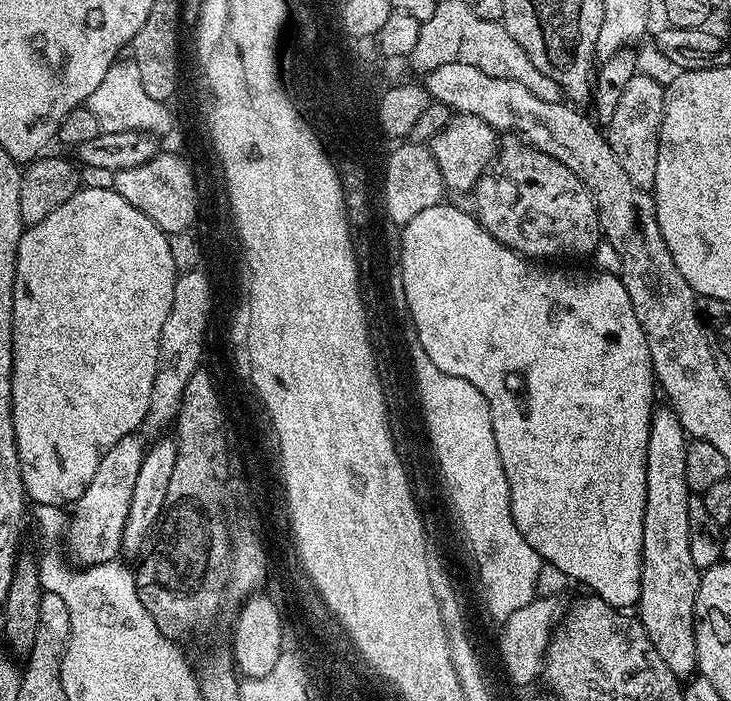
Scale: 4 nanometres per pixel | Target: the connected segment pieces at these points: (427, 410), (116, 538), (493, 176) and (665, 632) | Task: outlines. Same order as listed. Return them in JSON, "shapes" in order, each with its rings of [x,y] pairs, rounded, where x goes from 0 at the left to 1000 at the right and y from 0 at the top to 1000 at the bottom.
{"shapes":[[[[577,488],[564,496],[569,502],[569,529],[573,532],[575,555],[580,562],[579,609],[583,622],[591,626],[591,645],[602,660],[602,673],[607,678],[607,690],[613,695],[613,708],[618,712],[618,725],[629,740],[629,753],[646,780],[646,793],[657,809],[657,833],[662,837],[662,850],[668,854],[668,873],[680,887],[698,882],[706,870],[714,870],[726,856],[735,854],[733,833],[739,827],[741,800],[739,792],[714,767],[714,756],[703,745],[703,733],[698,728],[698,693],[692,688],[692,670],[687,670],[687,653],[681,648],[681,636],[676,631],[676,608],[670,596],[670,579],[665,568],[659,568],[659,556],[654,551],[643,551],[637,539],[621,539],[621,534],[610,534],[588,516],[588,505],[583,499],[575,502]]],[[[182,619],[161,625],[161,631],[145,642],[140,659],[134,659],[134,670],[129,670],[129,682],[123,682],[123,693],[118,693],[115,703],[97,720],[90,787],[105,806],[152,805],[164,789],[167,750],[172,750],[172,733],[178,733],[178,705],[183,705],[183,686],[200,643],[198,629],[189,623]]],[[[700,197],[696,205],[685,204],[662,252],[654,258],[648,278],[654,288],[651,312],[687,351],[711,361],[718,368],[744,374],[748,365],[804,365],[814,361],[824,345],[821,312],[815,304],[815,290],[802,265],[780,243],[776,245],[733,245],[736,213],[726,205]]],[[[899,581],[892,591],[892,606],[886,621],[886,652],[884,653],[884,728],[878,745],[878,825],[876,826],[876,860],[873,883],[884,899],[889,916],[906,933],[906,944],[927,967],[941,967],[953,957],[952,950],[952,849],[958,835],[959,812],[949,807],[944,796],[944,728],[943,700],[938,693],[938,642],[944,628],[930,598],[918,581]]]]}

